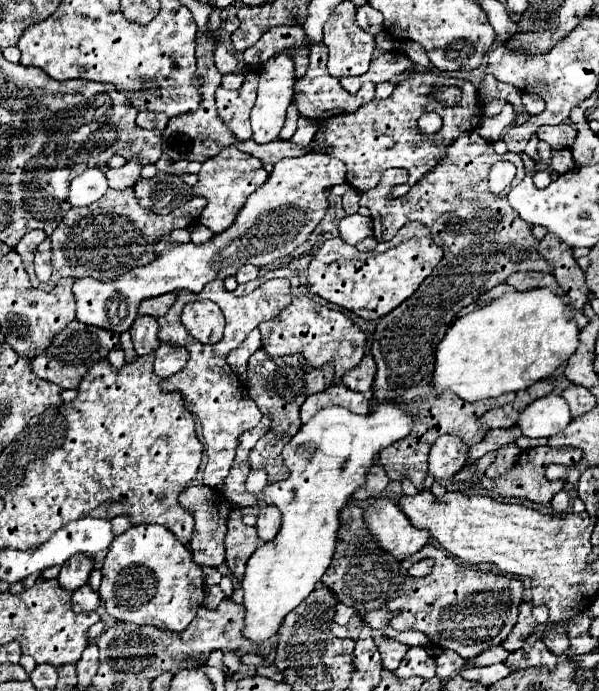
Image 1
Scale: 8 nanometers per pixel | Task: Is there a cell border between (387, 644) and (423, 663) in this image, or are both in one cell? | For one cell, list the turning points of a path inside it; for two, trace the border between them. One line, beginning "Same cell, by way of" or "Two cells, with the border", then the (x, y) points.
Two cells, with the border (393, 672), (400, 666), (402, 659), (406, 656), (406, 653), (409, 651), (410, 647)

